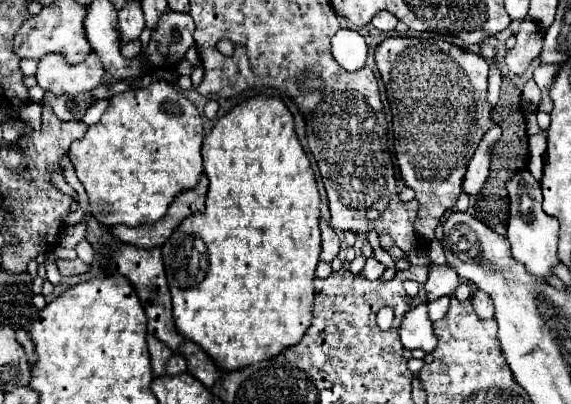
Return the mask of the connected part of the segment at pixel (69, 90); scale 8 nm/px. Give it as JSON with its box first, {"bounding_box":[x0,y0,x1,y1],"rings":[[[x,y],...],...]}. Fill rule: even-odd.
{"bounding_box":[36,53,104,95],"rings":[[[50,53],[40,59],[36,79],[44,91],[52,91],[56,95],[76,95],[88,93],[90,89],[102,85],[104,73],[104,65],[100,63],[100,57],[96,53],[88,55],[86,61],[76,65],[68,63],[62,55]]]}

